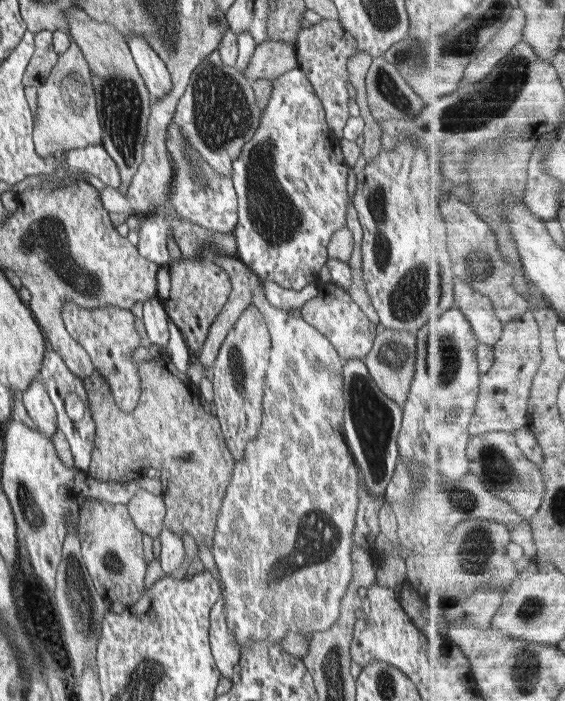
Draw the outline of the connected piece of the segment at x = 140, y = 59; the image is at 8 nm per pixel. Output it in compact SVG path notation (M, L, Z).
M130 33L126 41L139 73L148 87L152 104L161 101L172 88L171 76L165 62L156 54L144 36Z

